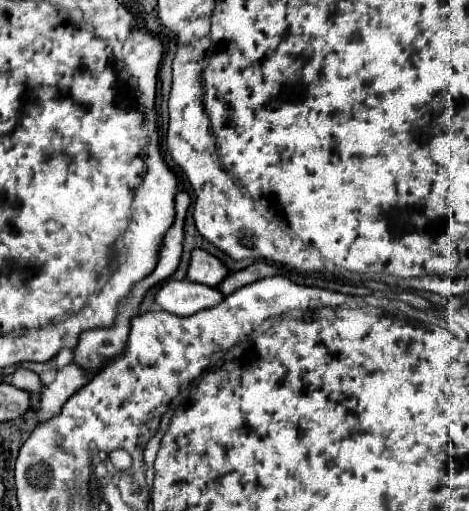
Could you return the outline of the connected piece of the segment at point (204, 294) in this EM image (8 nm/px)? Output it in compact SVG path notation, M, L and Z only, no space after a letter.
M168 281L162 285L162 289L156 293L156 303L180 317L188 317L192 313L198 313L202 309L214 307L220 303L224 295L220 295L218 289L194 283L194 281Z

